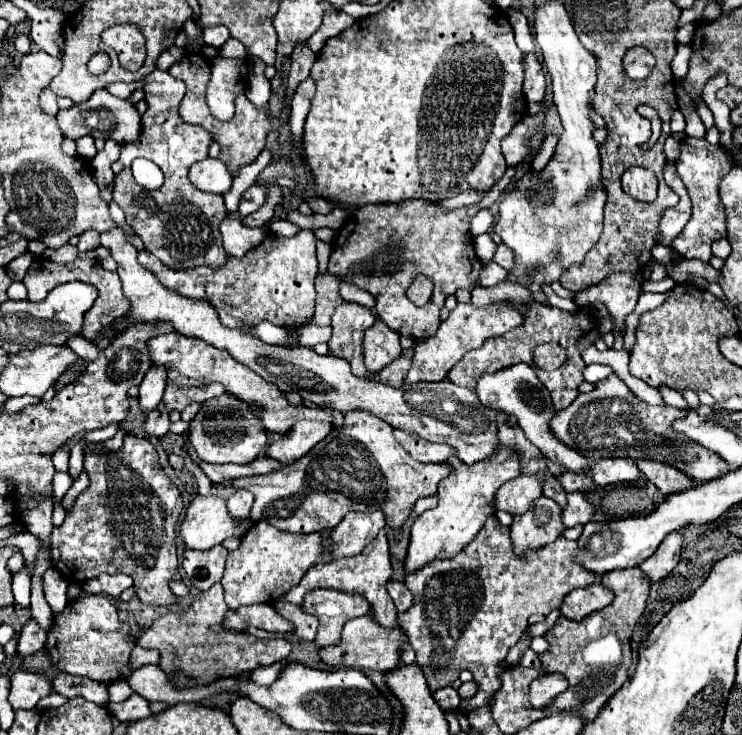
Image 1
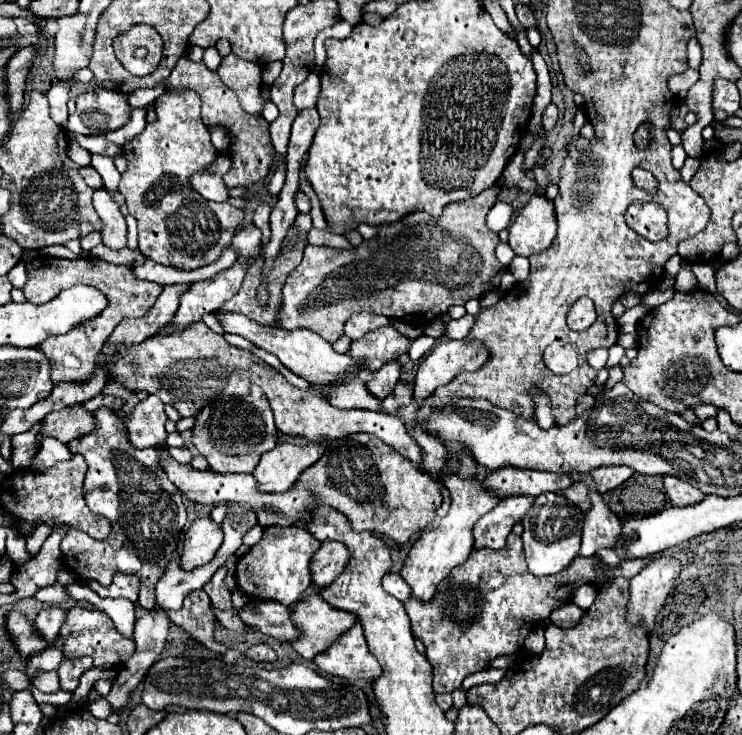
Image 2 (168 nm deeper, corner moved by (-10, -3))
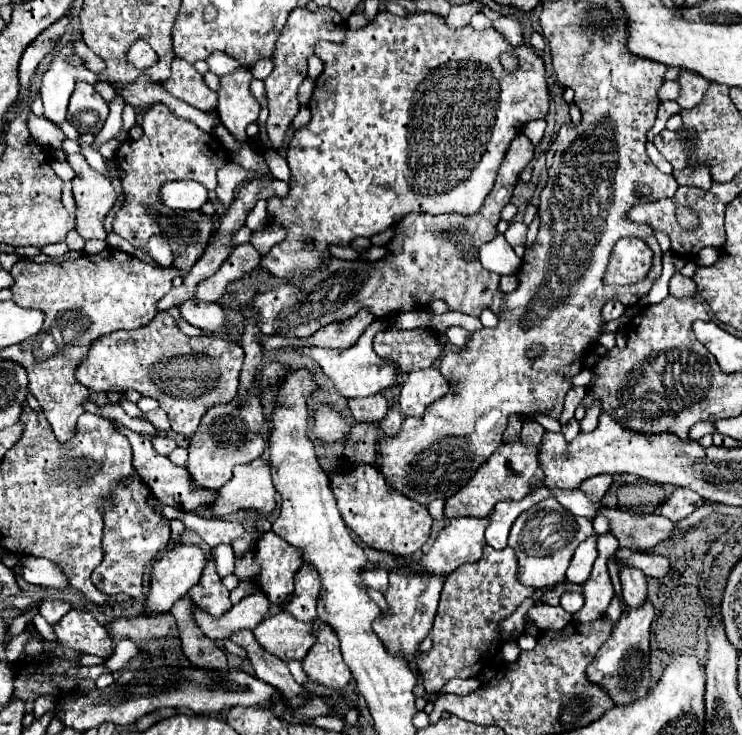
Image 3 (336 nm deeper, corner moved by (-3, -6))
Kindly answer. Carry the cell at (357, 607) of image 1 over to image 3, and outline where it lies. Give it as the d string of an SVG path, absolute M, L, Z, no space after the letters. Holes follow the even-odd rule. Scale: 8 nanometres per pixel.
M278 612L262 620L252 634L268 654L278 656L284 662L290 662L290 660L302 660L306 652L312 648L316 638L312 634L314 628L316 622L304 624L288 612Z

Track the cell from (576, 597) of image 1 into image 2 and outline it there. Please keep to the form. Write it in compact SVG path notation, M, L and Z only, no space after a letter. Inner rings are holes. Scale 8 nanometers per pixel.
M567 603L567 605L561 605L559 609L555 609L555 613L551 613L551 623L555 623L557 627L575 627L581 617L583 617L583 609L579 609L579 605L575 603Z

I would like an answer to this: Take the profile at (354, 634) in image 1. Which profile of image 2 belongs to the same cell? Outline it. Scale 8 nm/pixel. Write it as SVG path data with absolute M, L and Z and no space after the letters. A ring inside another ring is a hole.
M355 623L343 637L339 637L339 641L335 641L335 645L331 645L331 649L319 653L313 661L321 671L343 679L377 679L383 671L369 651L359 623Z

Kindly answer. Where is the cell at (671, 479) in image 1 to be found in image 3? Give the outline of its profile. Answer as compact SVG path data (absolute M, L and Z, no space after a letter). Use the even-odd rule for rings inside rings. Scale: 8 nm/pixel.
M676 488L672 492L672 496L662 504L660 514L672 522L680 522L686 516L690 516L698 508L700 502L702 502L702 498L696 492L692 492L688 488Z

